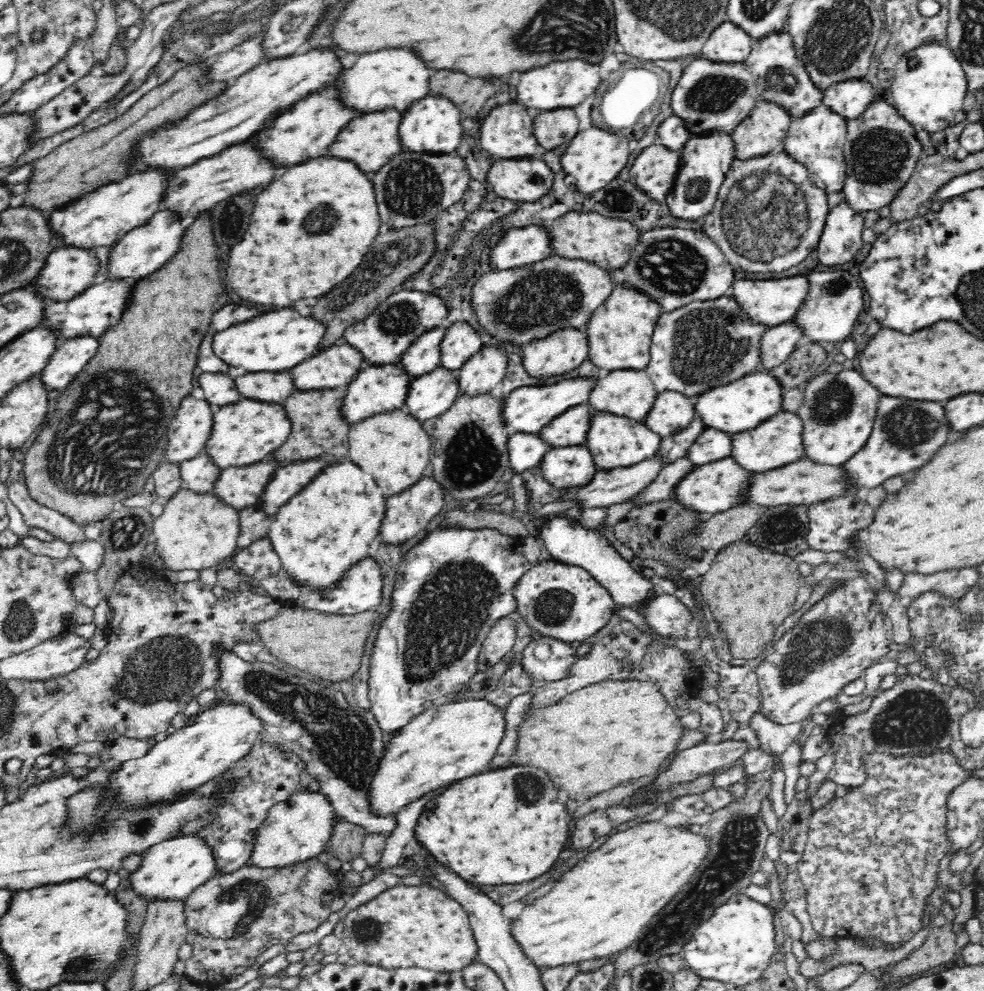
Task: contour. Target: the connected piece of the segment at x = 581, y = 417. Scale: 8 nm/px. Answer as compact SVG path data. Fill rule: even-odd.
M580 404L554 418L540 435L553 447L586 445L591 430L592 417L596 414L590 404Z

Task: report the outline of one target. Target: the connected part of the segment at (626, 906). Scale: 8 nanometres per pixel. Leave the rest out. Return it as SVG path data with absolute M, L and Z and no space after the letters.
M662 820L642 822L634 828L613 831L598 850L587 852L584 860L564 873L556 888L534 906L523 908L522 916L512 920L516 941L522 944L524 953L541 968L542 965L558 966L610 956L626 950L637 939L638 932L660 914L666 904L680 893L696 874L702 860L712 851L712 842L703 836L696 825L666 826Z

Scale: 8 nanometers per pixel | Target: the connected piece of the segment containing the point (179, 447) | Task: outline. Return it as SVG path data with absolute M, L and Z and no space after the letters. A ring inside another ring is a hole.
M187 396L180 404L167 432L168 461L182 463L196 458L212 436L215 407L206 400Z

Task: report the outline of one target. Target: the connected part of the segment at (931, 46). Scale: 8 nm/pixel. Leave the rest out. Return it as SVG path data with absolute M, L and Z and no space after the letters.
M928 42L918 49L910 49L895 65L889 90L898 112L912 124L928 132L940 132L950 127L954 116L963 109L967 97L967 78L960 62L946 44Z

